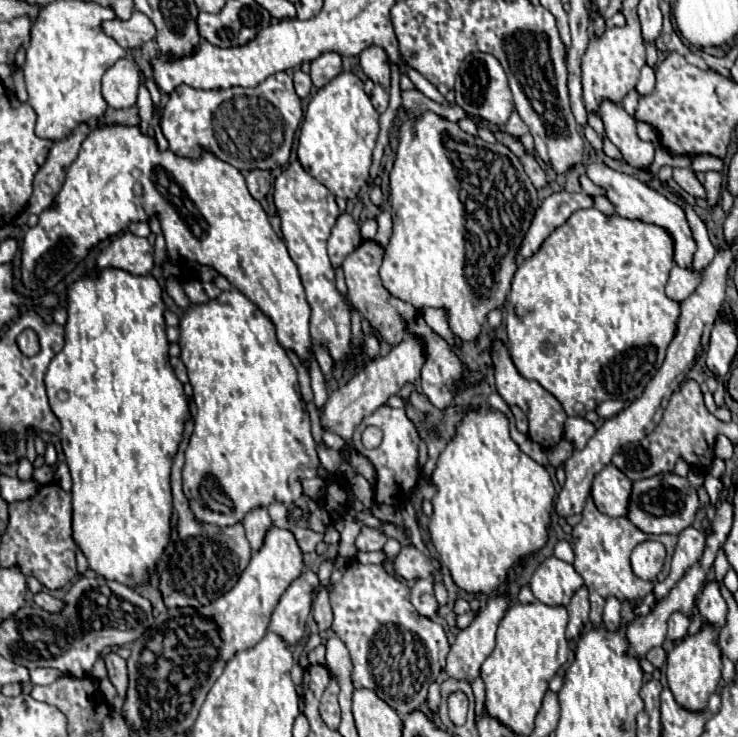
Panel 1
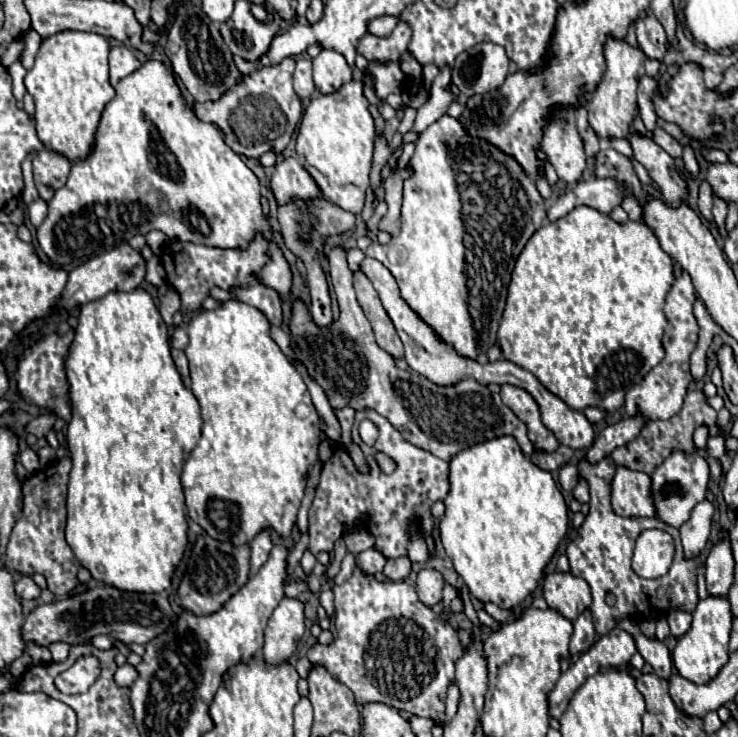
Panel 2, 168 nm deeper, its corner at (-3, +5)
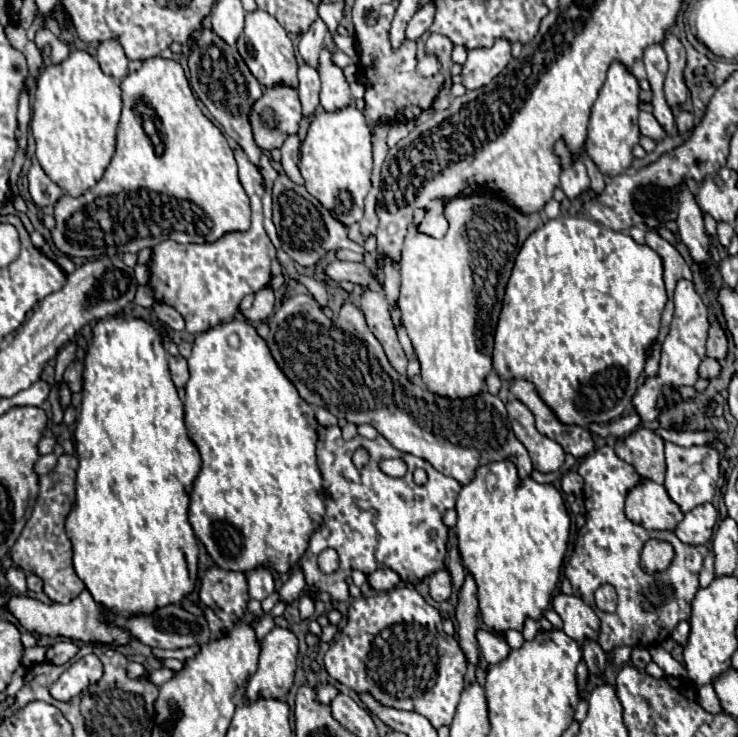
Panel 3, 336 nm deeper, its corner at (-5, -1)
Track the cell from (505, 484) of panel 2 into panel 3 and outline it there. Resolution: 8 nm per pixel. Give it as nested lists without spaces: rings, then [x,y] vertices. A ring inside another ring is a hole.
[[[505,459],[477,467],[471,483],[461,487],[455,511],[459,555],[465,571],[477,583],[477,601],[483,623],[491,631],[521,631],[525,617],[539,619],[543,615],[557,581],[560,581],[571,525],[561,493],[549,483],[541,485],[529,477],[521,481],[517,467]]]

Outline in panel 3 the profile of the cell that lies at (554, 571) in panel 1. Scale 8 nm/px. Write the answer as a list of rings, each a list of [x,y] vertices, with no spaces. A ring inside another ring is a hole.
[[[559,593],[553,599],[553,609],[563,619],[563,631],[571,639],[579,643],[583,643],[583,639],[597,639],[599,617],[581,597]]]

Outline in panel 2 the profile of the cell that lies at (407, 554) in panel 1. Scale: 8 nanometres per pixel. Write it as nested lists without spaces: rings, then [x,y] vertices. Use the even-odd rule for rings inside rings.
[[[399,557],[399,559],[387,559],[383,567],[383,575],[391,581],[401,581],[411,573],[411,561],[409,557]]]

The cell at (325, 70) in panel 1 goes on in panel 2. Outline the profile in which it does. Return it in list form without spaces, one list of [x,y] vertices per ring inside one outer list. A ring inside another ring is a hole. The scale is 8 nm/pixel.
[[[323,49],[313,59],[313,79],[315,87],[325,93],[335,93],[341,85],[351,81],[351,67],[345,57],[333,49]]]

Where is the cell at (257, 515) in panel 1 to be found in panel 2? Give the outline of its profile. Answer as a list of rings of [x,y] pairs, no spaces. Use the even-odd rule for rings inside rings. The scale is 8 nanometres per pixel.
[[[261,531],[251,543],[251,573],[257,573],[257,569],[261,569],[261,565],[269,559],[269,551],[273,547],[271,543],[271,533],[269,531]]]

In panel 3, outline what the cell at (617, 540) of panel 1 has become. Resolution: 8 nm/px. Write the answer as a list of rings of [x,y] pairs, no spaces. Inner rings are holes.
[[[603,445],[589,453],[579,465],[579,475],[585,481],[585,509],[587,523],[579,531],[579,539],[575,543],[573,555],[565,565],[565,575],[573,585],[573,593],[579,595],[601,619],[599,645],[603,651],[611,651],[623,645],[639,645],[651,647],[663,643],[679,621],[687,621],[691,617],[691,601],[699,591],[699,571],[701,563],[707,555],[707,547],[687,547],[677,539],[673,531],[649,531],[641,525],[631,523],[623,513],[625,495],[639,483],[639,475],[635,469],[619,459],[613,447]],[[649,539],[669,541],[675,549],[675,557],[671,567],[665,573],[645,575],[639,567],[639,555],[643,543]],[[611,583],[617,589],[619,603],[613,613],[603,613],[595,607],[593,593],[599,585]],[[631,631],[633,639],[631,641]],[[663,637],[663,641],[661,641]]]

